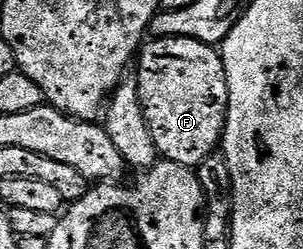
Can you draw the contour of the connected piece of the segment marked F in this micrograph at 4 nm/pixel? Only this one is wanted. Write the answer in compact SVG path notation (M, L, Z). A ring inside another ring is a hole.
M158 37L141 48L138 65L139 61L140 71L134 80L161 158L183 165L185 170L195 170L211 153L221 148L224 139L224 125L228 121L228 84L223 56L213 46L198 39Z

